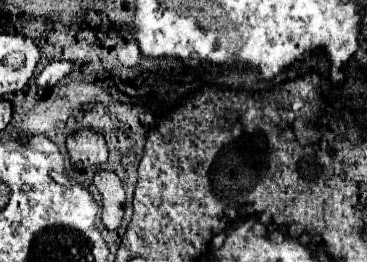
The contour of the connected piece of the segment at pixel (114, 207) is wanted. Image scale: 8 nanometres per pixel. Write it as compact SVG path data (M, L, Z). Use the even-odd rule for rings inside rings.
M99 170L93 178L95 188L101 192L101 204L103 204L103 224L109 230L115 230L123 218L123 204L125 204L125 190L115 172Z

